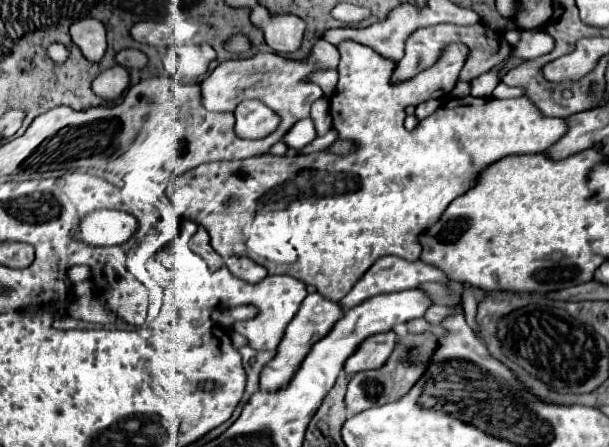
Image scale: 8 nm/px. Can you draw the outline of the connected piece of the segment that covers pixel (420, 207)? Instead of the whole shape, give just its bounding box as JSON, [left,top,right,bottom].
[167,40,567,302]

